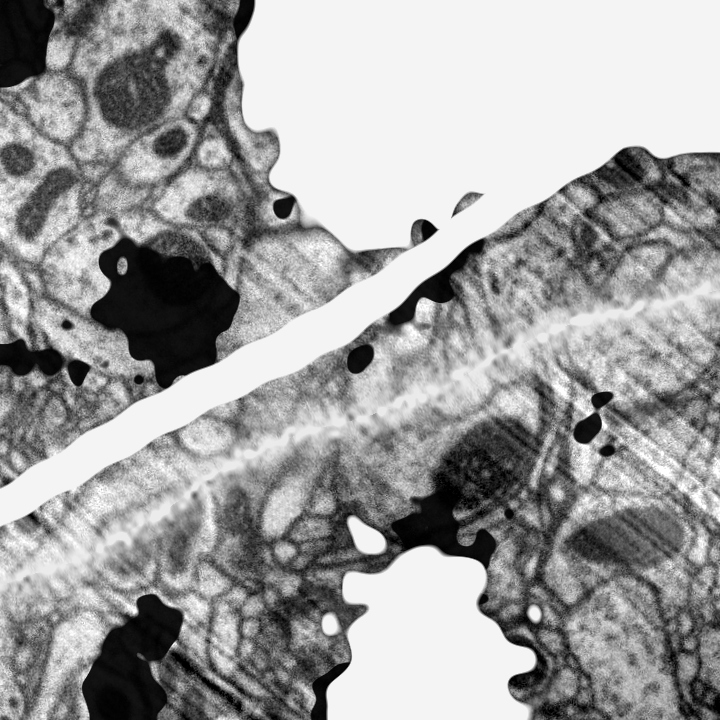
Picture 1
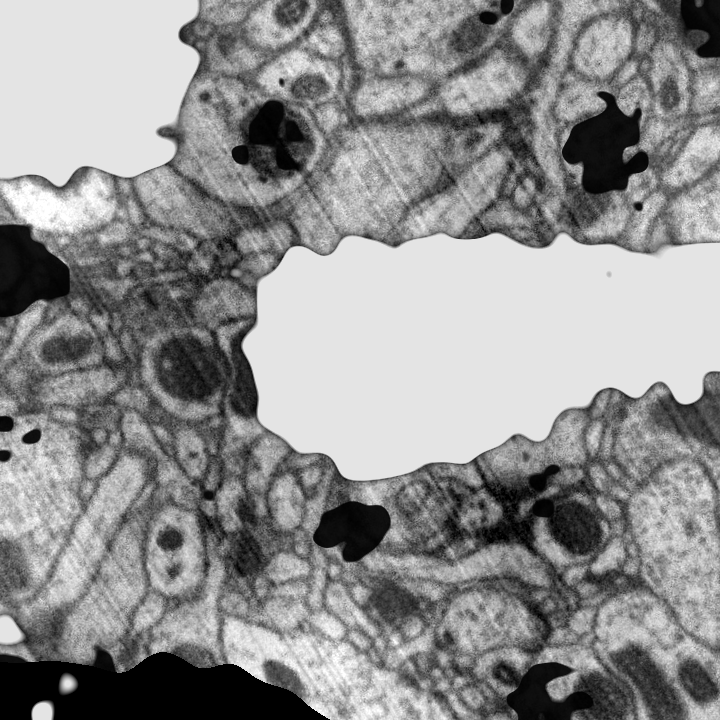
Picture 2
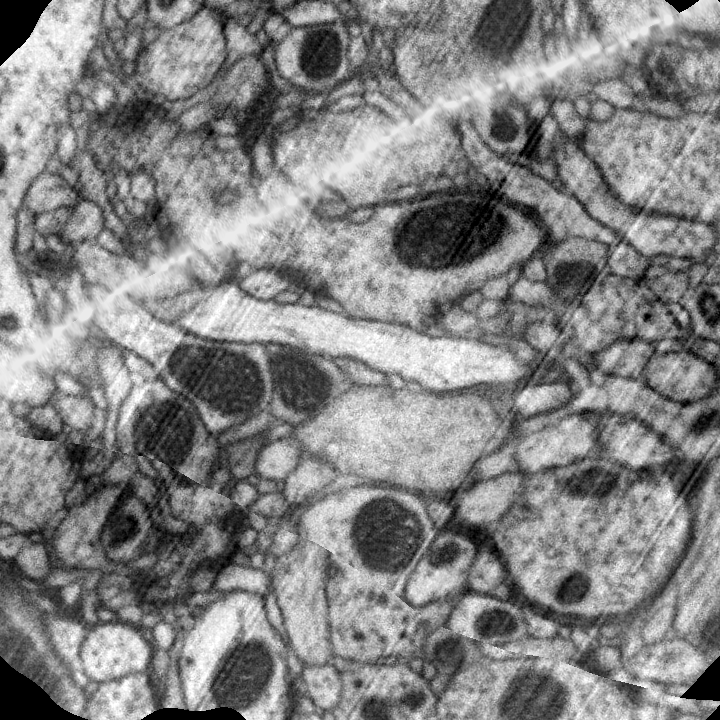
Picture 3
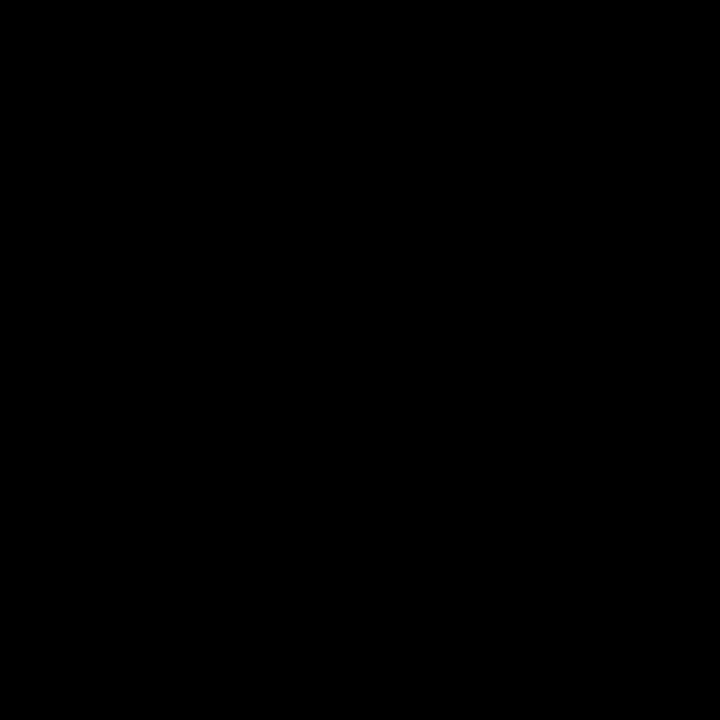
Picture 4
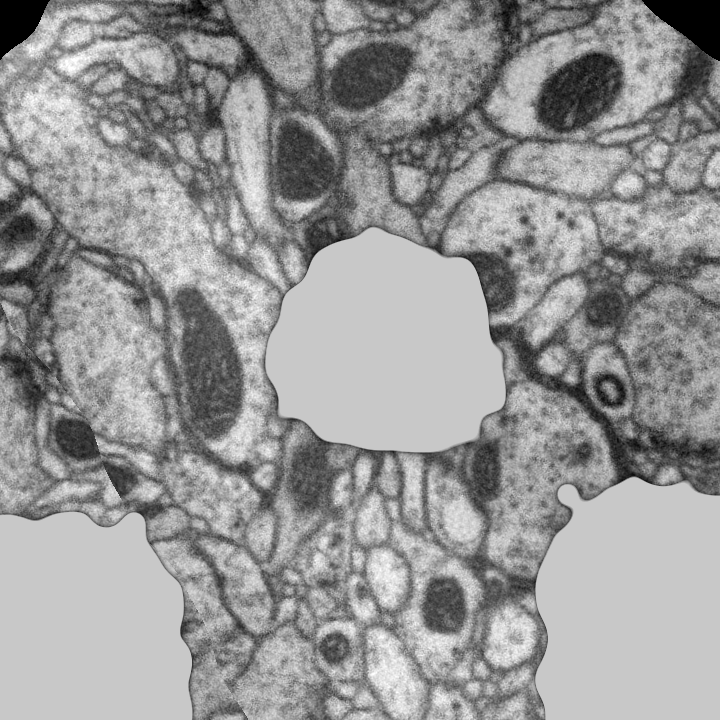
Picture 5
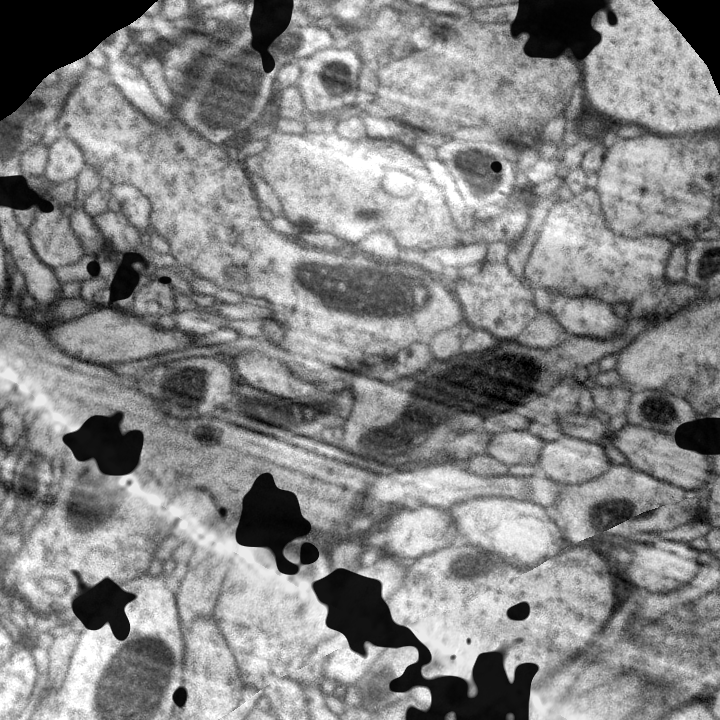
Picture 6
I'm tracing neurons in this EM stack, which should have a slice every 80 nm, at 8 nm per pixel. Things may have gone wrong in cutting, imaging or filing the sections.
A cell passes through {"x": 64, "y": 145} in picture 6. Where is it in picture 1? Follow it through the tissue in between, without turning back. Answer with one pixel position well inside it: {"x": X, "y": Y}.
{"x": 223, "y": 638}

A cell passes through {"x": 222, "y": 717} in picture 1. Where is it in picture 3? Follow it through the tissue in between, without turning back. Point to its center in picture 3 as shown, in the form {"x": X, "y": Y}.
{"x": 84, "y": 224}

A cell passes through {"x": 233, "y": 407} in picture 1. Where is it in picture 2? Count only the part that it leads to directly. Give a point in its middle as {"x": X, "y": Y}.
{"x": 277, "y": 237}

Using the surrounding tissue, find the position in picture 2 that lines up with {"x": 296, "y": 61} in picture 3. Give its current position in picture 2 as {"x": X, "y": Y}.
{"x": 559, "y": 541}

